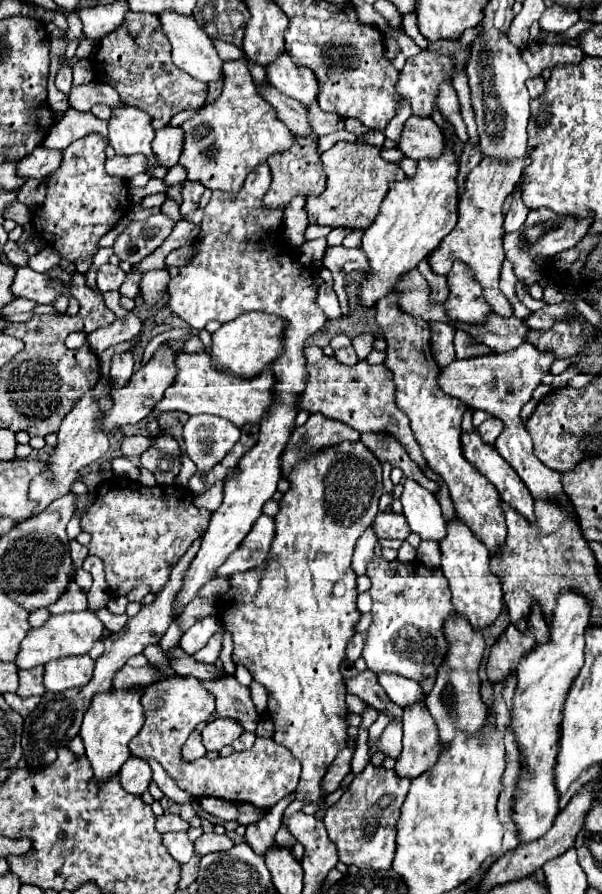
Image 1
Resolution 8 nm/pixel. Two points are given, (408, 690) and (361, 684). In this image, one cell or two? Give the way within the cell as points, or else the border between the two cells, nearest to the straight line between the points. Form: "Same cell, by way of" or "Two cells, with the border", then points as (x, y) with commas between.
Two cells, with the border (376, 674), (378, 683), (384, 688), (392, 703), (403, 708)

